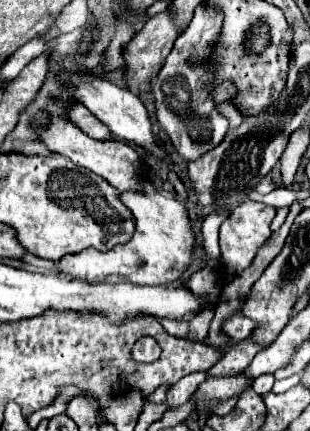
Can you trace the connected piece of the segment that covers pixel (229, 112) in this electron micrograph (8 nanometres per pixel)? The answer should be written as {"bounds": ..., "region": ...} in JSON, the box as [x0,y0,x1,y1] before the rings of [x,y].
{"bounds":[218,104,242,128],"region":[[[218,104],[218,112],[228,120],[230,128],[238,128],[238,124],[242,122],[242,116],[240,112],[232,106],[232,104]]]}

